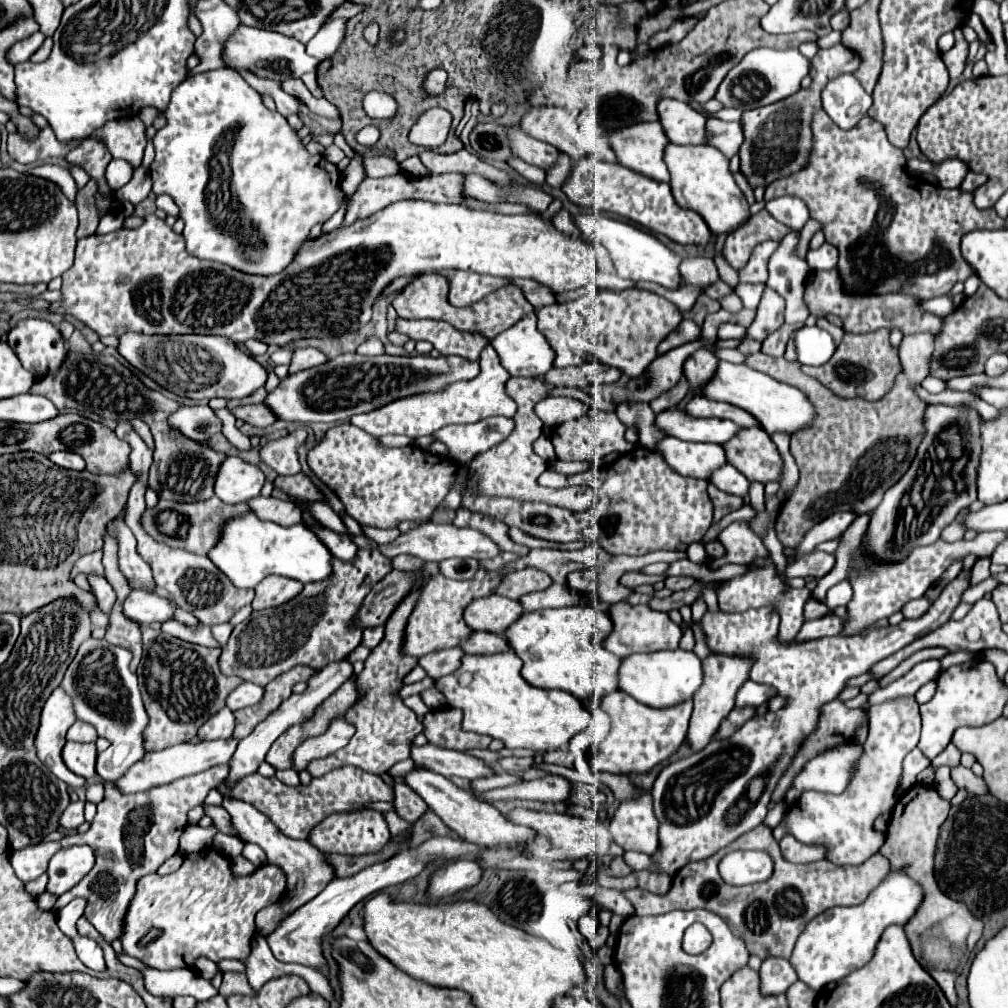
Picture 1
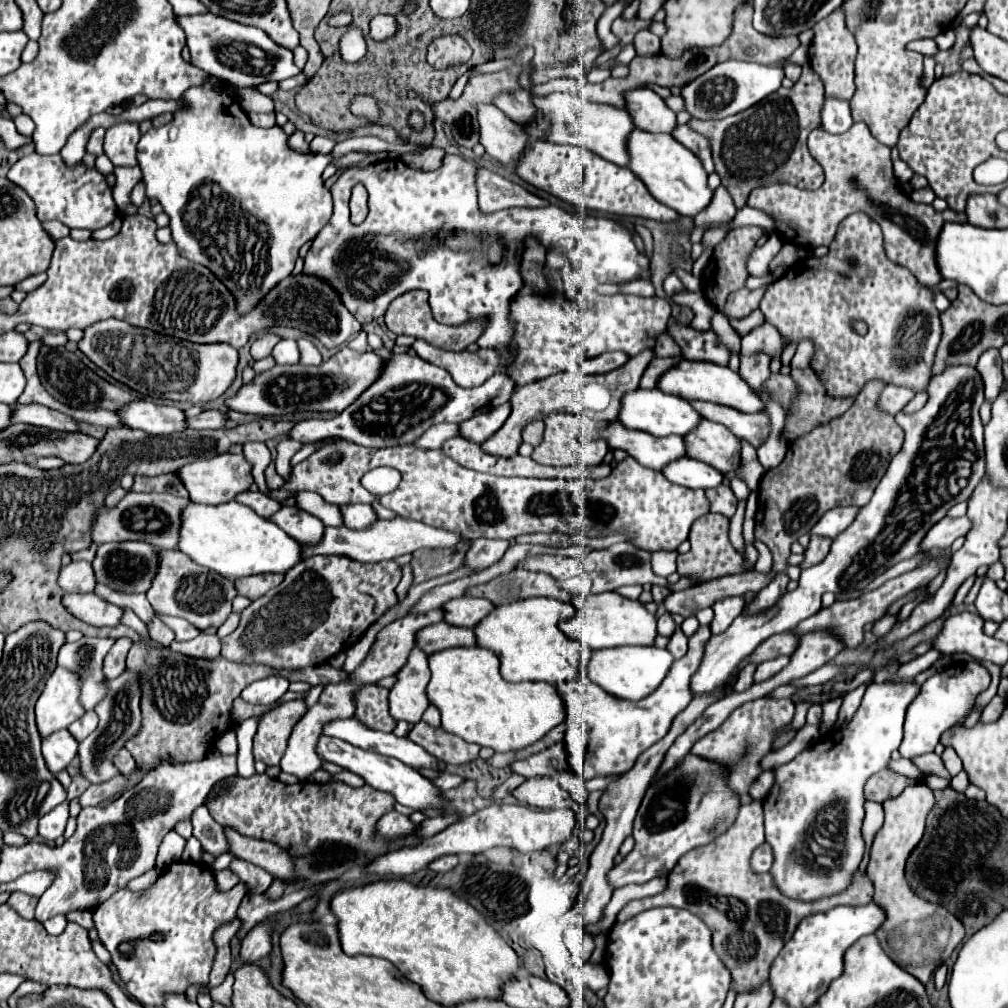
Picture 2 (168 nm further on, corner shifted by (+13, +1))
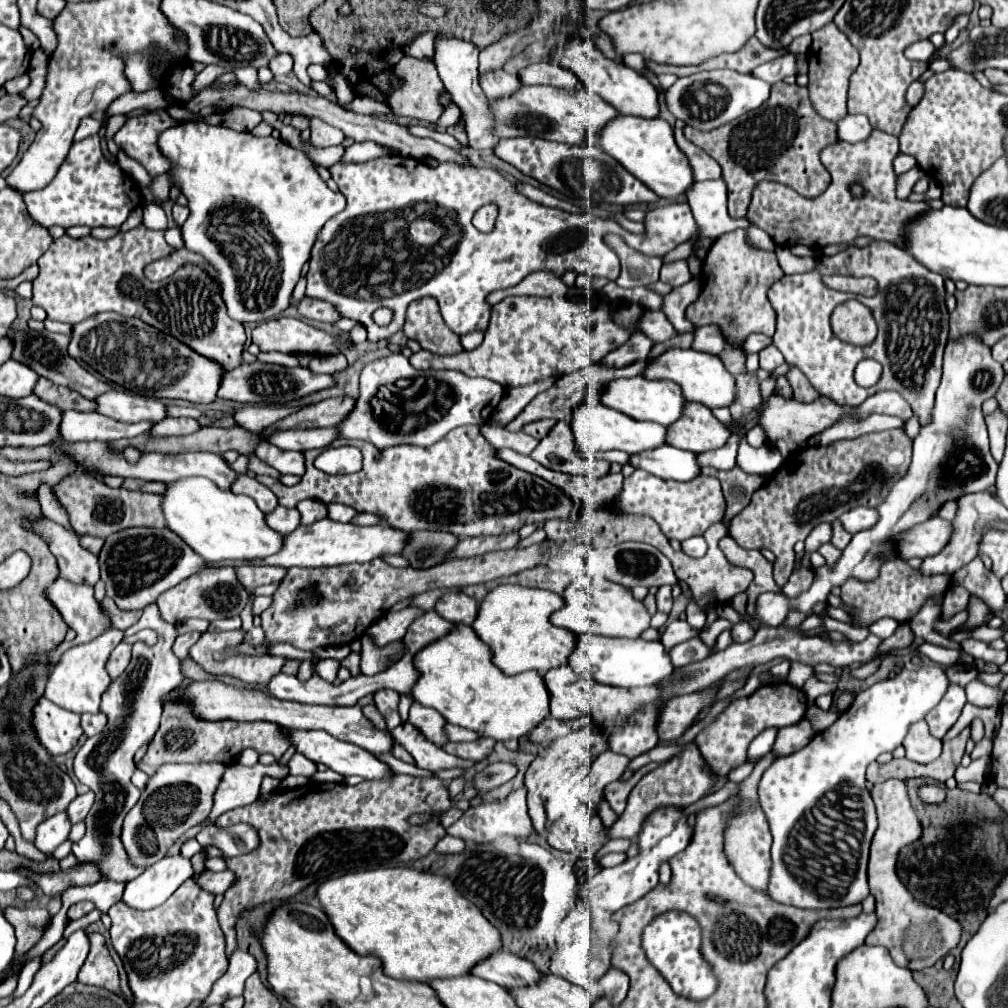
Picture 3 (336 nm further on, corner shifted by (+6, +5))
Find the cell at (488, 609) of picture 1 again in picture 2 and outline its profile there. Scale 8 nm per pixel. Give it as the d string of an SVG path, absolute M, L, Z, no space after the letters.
M459 597L459 599L447 601L441 609L443 609L445 621L449 625L473 629L485 615L489 615L489 611L493 609L493 603L485 601L485 599Z

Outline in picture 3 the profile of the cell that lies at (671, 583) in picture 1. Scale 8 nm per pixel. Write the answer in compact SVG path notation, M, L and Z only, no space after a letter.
M662 585L656 593L656 601L658 601L658 611L670 613L670 609L672 609L672 587Z

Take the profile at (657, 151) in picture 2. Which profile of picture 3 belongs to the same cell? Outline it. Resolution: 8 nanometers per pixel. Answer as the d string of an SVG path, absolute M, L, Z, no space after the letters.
M620 115L610 121L600 133L600 147L612 155L626 171L636 175L646 187L650 187L658 197L676 199L686 195L694 185L694 173L688 165L688 157L680 151L674 141L674 131L664 119L640 119L632 115Z

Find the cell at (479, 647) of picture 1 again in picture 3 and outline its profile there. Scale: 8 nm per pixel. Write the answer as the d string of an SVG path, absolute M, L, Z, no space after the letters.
M426 611L408 627L408 633L404 635L406 649L414 655L422 651L426 645L434 643L436 639L448 635L454 627L456 625L452 625L450 621L444 621L436 611Z

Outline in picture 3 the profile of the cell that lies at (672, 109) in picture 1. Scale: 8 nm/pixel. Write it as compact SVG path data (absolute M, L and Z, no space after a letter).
M574 39L574 41L566 41L556 53L554 59L558 65L570 69L572 73L576 73L580 77L580 81L584 81L584 85L598 93L604 101L608 101L610 105L614 105L620 113L624 115L636 115L636 117L644 117L644 119L656 119L660 115L660 101L658 101L658 91L654 89L654 85L650 81L646 81L642 75L638 75L636 71L632 71L630 67L620 65L618 61L610 61L606 59L590 39L582 41L582 39Z

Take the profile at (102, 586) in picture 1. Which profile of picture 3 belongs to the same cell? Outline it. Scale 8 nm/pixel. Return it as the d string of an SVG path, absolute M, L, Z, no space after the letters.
M42 519L34 527L48 543L58 561L60 577L72 583L94 585L100 579L98 557L80 547L78 537L50 519Z

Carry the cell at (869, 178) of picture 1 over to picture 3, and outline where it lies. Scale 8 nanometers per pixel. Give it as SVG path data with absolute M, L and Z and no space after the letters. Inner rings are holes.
M872 129L870 137L860 143L836 141L824 147L820 153L824 167L832 175L832 183L822 195L806 199L792 187L762 181L752 193L748 219L764 229L774 239L774 243L782 247L800 243L810 249L820 249L832 243L848 243L860 235L886 239L898 247L904 247L904 225L930 211L930 205L896 197L896 173L892 161L886 159L886 153L898 153L898 137L892 137L878 129ZM854 183L860 183L864 189L864 195L858 199L852 195Z

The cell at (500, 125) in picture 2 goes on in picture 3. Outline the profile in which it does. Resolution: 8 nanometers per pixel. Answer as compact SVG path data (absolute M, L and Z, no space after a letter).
M440 39L436 41L434 49L434 63L438 69L438 75L450 93L452 101L460 107L462 117L466 121L466 133L468 133L468 145L474 149L494 149L498 145L500 137L492 133L492 105L484 91L480 89L478 79L478 49L472 43L460 41L460 39Z

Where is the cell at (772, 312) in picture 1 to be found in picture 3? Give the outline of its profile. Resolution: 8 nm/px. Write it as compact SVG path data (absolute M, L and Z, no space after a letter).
M768 345L758 355L760 355L760 369L766 369L766 371L774 371L778 365L784 363L784 355L776 349L776 345Z

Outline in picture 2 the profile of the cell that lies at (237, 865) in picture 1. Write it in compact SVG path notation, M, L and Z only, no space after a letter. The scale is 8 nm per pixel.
M225 869L225 871L215 873L215 883L217 883L219 891L229 891L229 889L233 889L239 883L239 877L233 875L229 869Z

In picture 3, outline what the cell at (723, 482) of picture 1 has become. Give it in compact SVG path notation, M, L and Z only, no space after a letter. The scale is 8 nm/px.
M662 445L660 449L652 449L648 453L636 453L630 457L630 465L654 473L662 479L674 479L684 483L696 479L702 469L694 453L670 445Z

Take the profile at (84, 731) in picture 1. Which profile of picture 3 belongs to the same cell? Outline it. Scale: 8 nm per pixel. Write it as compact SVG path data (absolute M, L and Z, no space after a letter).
M84 713L82 715L82 729L84 729L84 733L88 737L98 735L104 727L106 727L106 715L104 713L94 713L94 715Z

